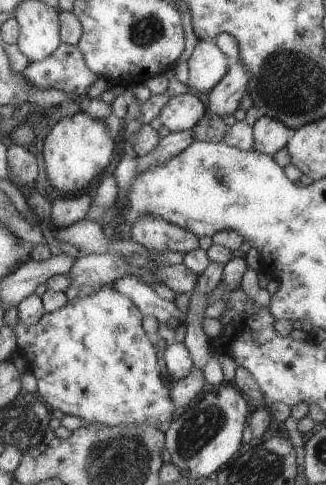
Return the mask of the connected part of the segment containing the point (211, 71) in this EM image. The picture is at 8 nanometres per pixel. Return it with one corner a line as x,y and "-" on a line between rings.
206,37
197,40
186,62
188,65
186,89
196,96
211,91
228,67
227,56
223,55
213,39

